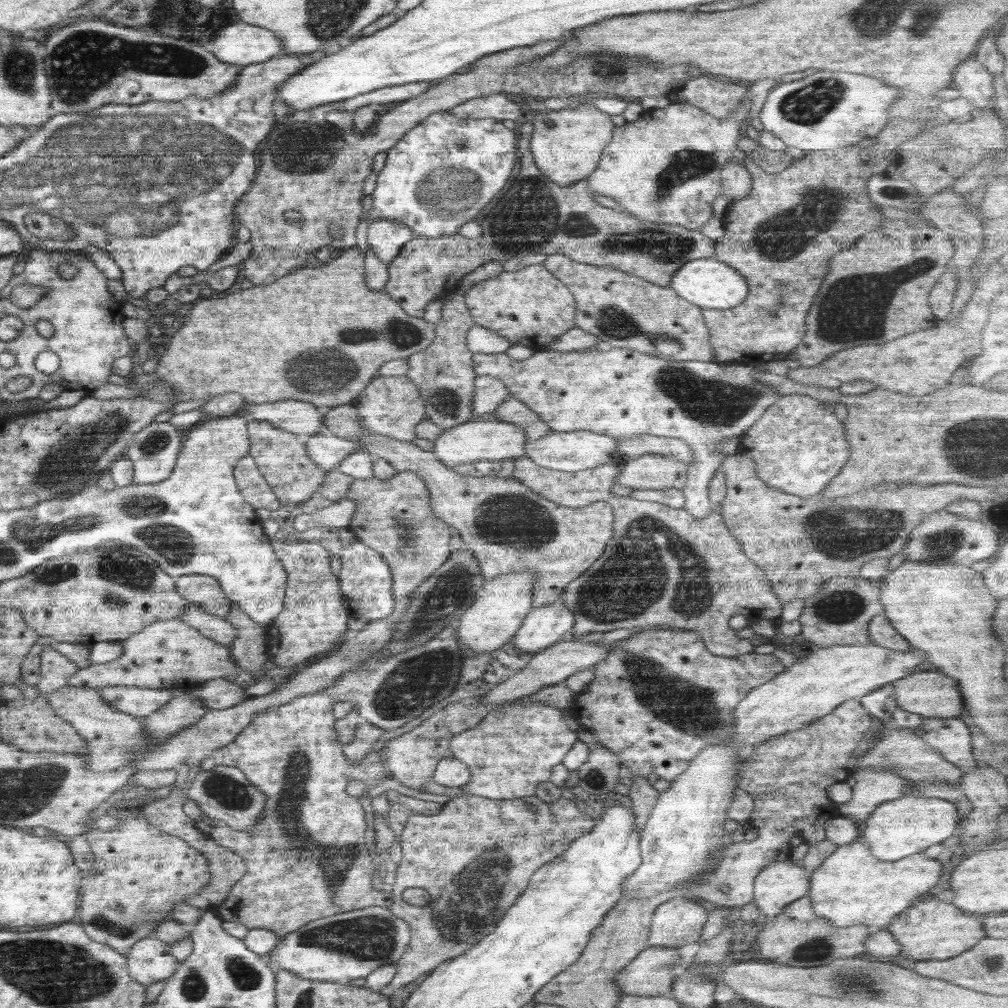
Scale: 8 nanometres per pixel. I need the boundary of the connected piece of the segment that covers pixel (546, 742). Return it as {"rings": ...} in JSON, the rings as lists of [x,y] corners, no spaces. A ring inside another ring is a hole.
{"rings":[[[536,700],[536,703],[528,705],[506,704],[492,710],[474,728],[454,735],[449,746],[451,750],[460,754],[471,772],[470,782],[466,786],[460,786],[461,789],[484,798],[510,800],[535,796],[536,786],[549,780],[553,768],[557,764],[563,764],[565,755],[570,752],[576,741],[576,732],[560,716],[560,709],[538,703]]]}

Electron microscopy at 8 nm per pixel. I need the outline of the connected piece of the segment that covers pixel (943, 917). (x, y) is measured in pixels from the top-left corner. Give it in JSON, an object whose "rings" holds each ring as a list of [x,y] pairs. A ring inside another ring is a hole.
{"rings":[[[922,902],[918,906],[912,906],[900,912],[898,918],[894,920],[894,926],[890,924],[885,929],[893,934],[898,944],[901,944],[900,956],[916,961],[946,960],[950,956],[964,952],[966,948],[974,946],[976,942],[986,937],[982,922],[976,918],[974,914],[966,914],[954,908],[952,904],[938,904],[936,912],[932,912],[932,910],[926,910],[926,902]]]}

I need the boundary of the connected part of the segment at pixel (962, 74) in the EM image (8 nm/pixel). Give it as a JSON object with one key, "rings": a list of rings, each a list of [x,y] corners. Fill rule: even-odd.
{"rings":[[[968,58],[956,68],[954,84],[958,86],[960,94],[972,102],[978,110],[994,110],[994,88],[988,70],[976,62],[976,58]]]}

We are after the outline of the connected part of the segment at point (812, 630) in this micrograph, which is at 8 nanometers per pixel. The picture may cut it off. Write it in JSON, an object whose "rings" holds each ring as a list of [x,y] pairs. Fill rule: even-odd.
{"rings":[[[833,576],[825,580],[817,593],[805,599],[804,610],[797,618],[804,638],[820,647],[870,643],[869,622],[884,612],[878,588],[879,581],[862,577]]]}

